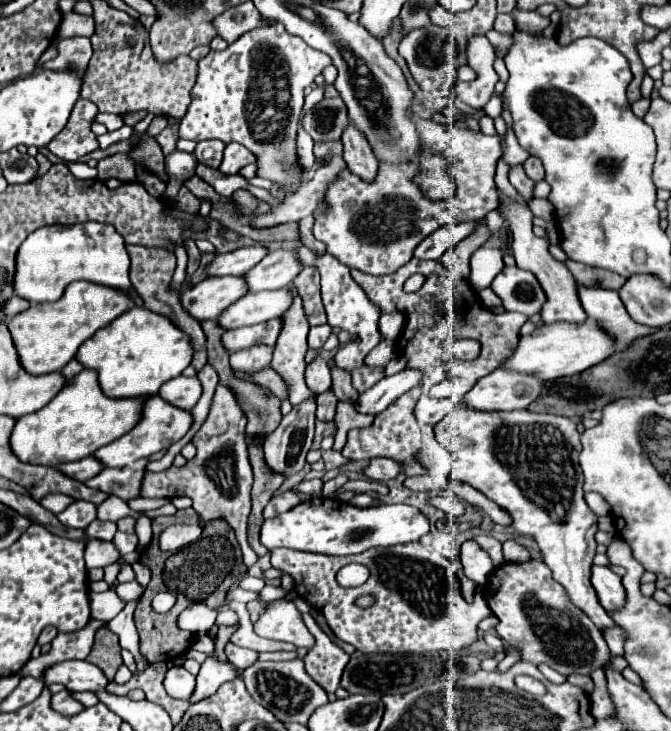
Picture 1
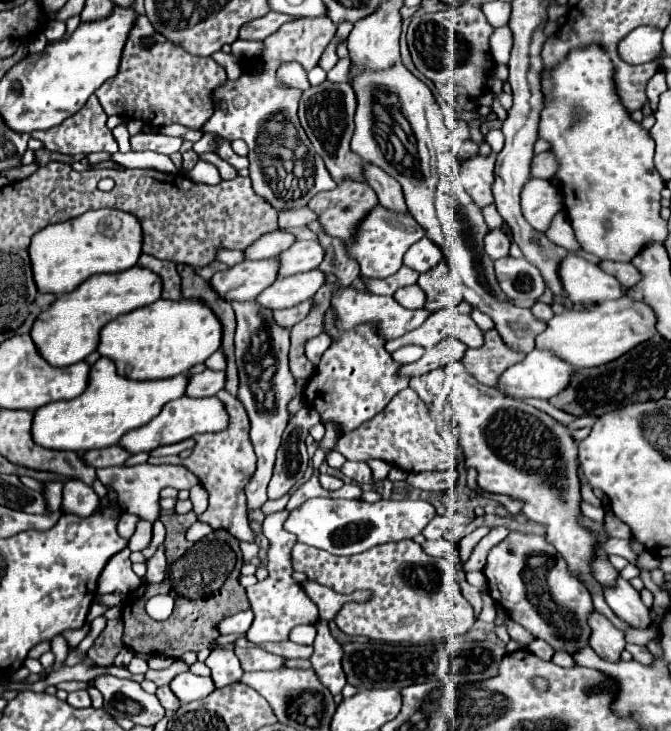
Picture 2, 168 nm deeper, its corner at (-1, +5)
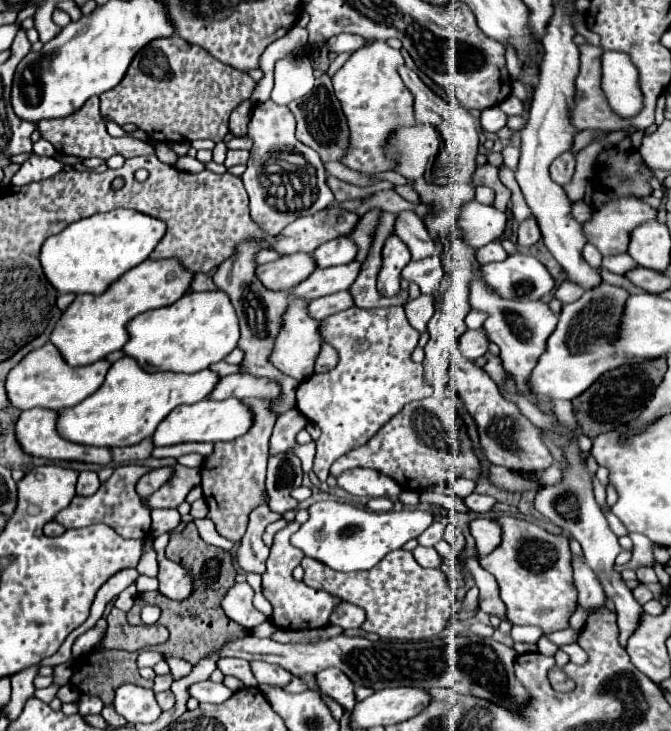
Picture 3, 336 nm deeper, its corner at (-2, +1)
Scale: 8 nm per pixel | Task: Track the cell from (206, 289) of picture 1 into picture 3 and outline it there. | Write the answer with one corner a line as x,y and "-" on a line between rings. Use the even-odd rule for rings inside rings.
294,253
276,259
274,263
258,265
258,279
270,291
286,291
298,285
316,269
308,253

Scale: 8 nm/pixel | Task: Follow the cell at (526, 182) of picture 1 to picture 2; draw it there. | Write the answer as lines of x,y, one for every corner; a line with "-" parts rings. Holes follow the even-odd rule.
531,177
531,181
525,185
525,191
521,193
521,209
529,225
545,233
551,219
561,211
561,207
563,207
561,189
551,185
549,181

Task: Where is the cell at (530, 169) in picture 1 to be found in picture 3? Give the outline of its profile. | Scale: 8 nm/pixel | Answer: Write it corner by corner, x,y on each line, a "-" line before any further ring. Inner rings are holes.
566,151
566,153
558,155
558,157
552,161
552,165
550,165
550,177
552,177
552,181
556,181
556,183
560,183
560,185
564,185
564,183
570,181
570,177
572,177
572,173
574,173
572,159
574,159
574,155

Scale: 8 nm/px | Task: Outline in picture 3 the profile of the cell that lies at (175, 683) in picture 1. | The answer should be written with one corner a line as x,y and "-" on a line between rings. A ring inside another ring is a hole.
212,681
194,683
188,687
188,693
200,703
224,703
232,695
232,691
224,683
212,683

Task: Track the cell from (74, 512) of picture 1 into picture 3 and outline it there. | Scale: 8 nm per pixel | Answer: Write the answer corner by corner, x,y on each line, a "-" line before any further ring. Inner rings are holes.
82,471
78,475
78,485
76,485
76,495
94,495
98,491
100,481
94,471

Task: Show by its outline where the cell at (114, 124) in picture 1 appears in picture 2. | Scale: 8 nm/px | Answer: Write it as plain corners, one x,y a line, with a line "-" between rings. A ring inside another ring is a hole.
125,123
115,127
115,129
112,130
112,133
118,143
120,152
125,153
131,150
129,141
130,135

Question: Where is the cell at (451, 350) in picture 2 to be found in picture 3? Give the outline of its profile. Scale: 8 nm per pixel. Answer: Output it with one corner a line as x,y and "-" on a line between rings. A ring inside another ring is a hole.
484,329
466,331
456,347
458,353
462,353
466,359
478,359
488,351
488,333

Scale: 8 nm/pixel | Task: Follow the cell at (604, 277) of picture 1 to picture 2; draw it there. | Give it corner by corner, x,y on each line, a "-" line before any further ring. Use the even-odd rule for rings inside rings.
603,261
603,263
599,263
599,267
601,267
605,273
609,273
609,275
617,277
617,279
619,279
619,283
621,283
623,287
633,287
635,283
639,283
639,281
641,281
641,273
637,271
637,267
635,267
633,263

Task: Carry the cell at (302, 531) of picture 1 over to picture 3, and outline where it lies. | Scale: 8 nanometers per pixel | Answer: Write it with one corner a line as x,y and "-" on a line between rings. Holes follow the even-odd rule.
320,501
310,507
310,517
306,523
300,525
300,529
292,535
292,545
302,549
304,555
310,555
328,567
336,571
360,571
360,569
370,569
374,567
388,551
400,549
406,541
416,539
422,531
426,531
432,523
432,513
422,511
422,509
402,509
402,511
386,511
386,513
374,513
368,509
354,507
350,503
340,503
340,501

